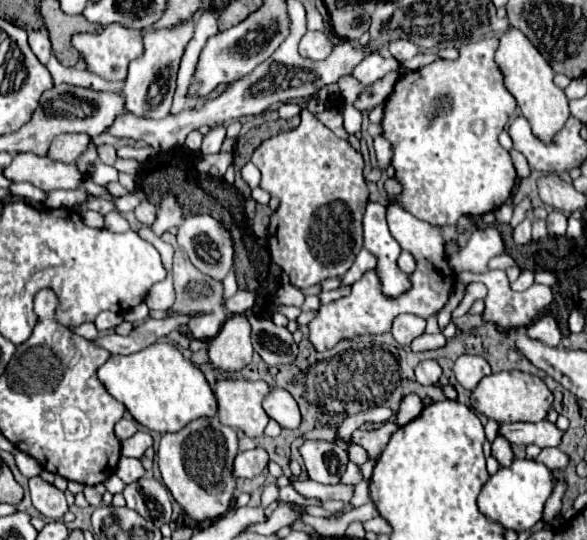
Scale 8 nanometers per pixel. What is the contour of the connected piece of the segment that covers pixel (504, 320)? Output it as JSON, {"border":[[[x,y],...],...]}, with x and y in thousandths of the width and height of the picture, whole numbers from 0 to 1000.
{"border":[[[840,500],[840,504],[823,504],[823,507],[807,507],[797,502],[785,504],[780,513],[799,524],[823,522],[833,541],[826,548],[826,574],[823,574],[823,596],[833,596],[853,611],[874,611],[874,607],[891,607],[891,604],[901,604],[908,596],[911,585],[918,585],[942,556],[942,544],[939,544],[939,533],[928,530],[928,526],[908,526],[905,533],[891,537],[891,541],[877,541],[871,537],[867,522],[864,522],[864,511],[857,500]]]}

